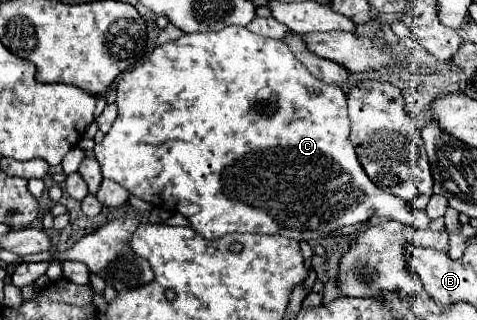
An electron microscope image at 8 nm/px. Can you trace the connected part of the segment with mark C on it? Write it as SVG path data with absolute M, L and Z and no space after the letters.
M231 25L221 31L209 31L209 33L191 33L183 35L177 41L165 43L155 47L145 60L137 65L133 71L125 71L117 83L117 107L119 117L115 119L111 131L103 137L101 143L95 145L95 159L99 161L101 173L105 179L111 179L125 187L131 195L141 197L165 211L181 213L189 219L191 227L201 233L207 239L217 239L225 233L269 233L269 235L283 235L295 241L313 241L319 237L329 235L335 229L357 225L363 221L377 217L401 221L407 225L413 225L417 229L429 229L429 217L425 211L419 211L411 207L411 203L385 193L379 189L371 179L363 173L363 167L359 167L355 149L349 141L349 115L347 115L347 97L339 85L325 83L317 77L313 77L307 67L293 55L293 51L283 43L275 39L267 39L261 35L253 35L247 27Z

